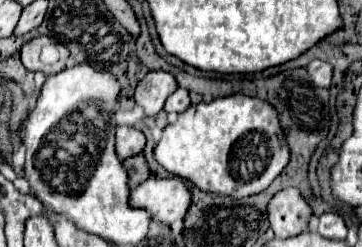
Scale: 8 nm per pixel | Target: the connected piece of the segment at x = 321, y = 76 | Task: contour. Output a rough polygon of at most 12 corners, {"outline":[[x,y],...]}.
{"outline":[[324,60],[306,66],[312,82],[322,88],[332,84],[332,66]]}

